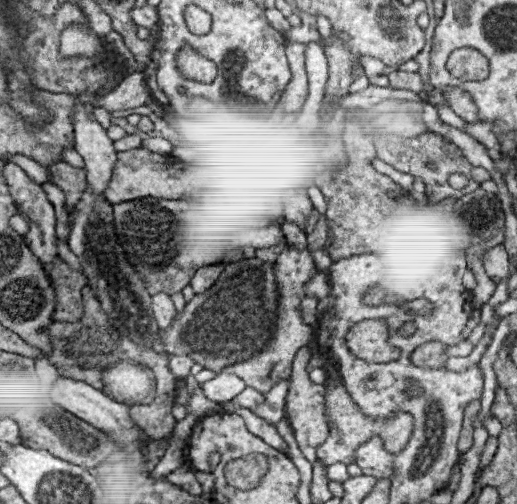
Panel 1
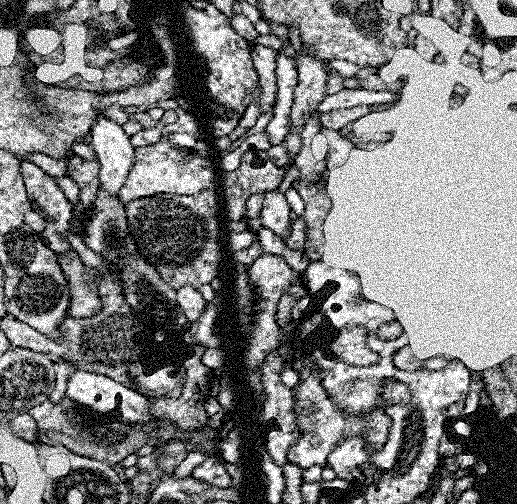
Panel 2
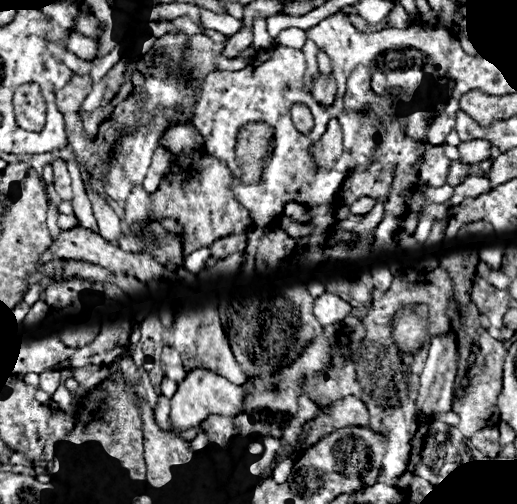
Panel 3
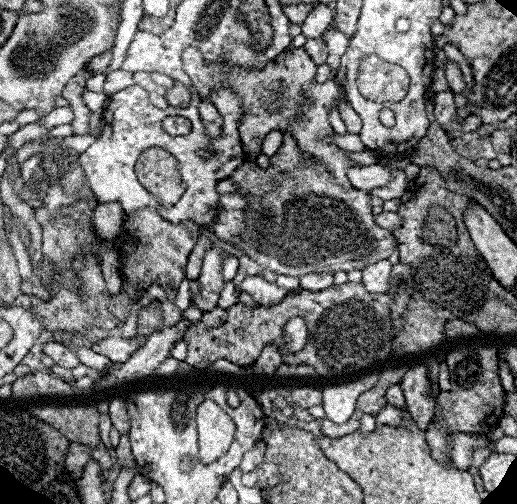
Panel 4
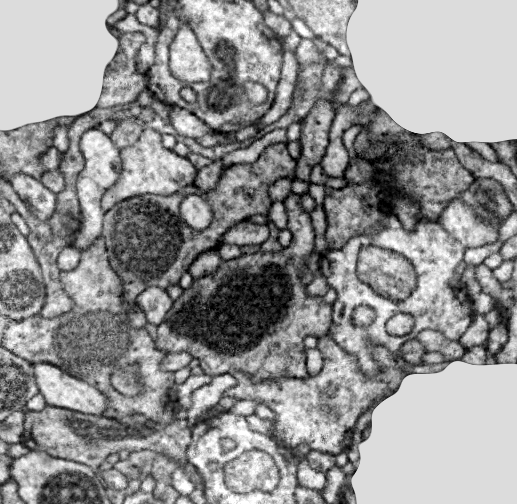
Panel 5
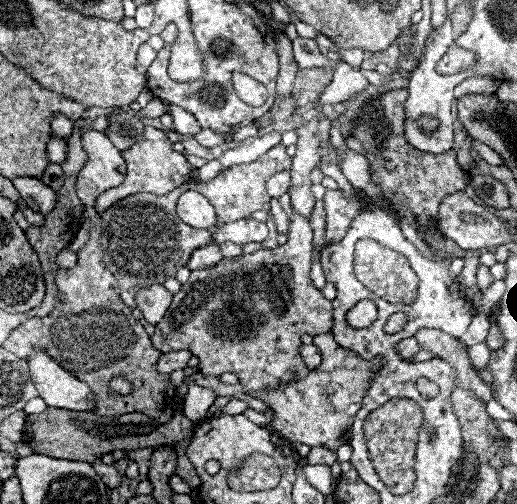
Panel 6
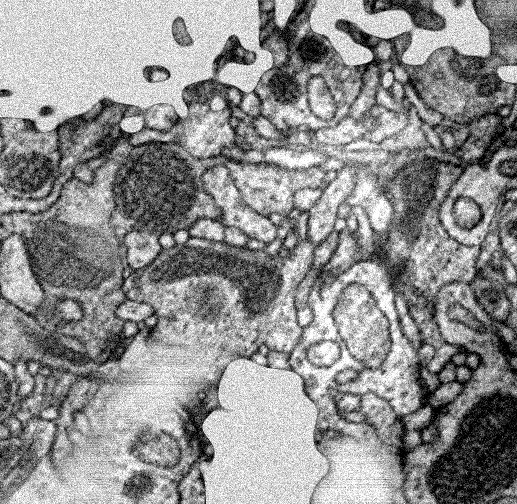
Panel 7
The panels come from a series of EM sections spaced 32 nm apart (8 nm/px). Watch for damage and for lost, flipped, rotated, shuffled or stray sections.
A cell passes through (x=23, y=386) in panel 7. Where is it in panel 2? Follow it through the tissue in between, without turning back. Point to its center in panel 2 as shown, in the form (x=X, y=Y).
(x=141, y=485)

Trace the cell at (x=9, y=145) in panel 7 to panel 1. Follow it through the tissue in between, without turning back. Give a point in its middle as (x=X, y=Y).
(x=22, y=298)

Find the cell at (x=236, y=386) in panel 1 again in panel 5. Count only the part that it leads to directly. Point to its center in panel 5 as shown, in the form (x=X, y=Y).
(x=207, y=396)

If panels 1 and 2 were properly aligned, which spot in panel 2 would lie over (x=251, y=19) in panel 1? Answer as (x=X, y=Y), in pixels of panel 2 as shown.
(x=216, y=26)

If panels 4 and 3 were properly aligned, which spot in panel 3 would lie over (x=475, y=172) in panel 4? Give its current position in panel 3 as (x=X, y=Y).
(x=473, y=321)

